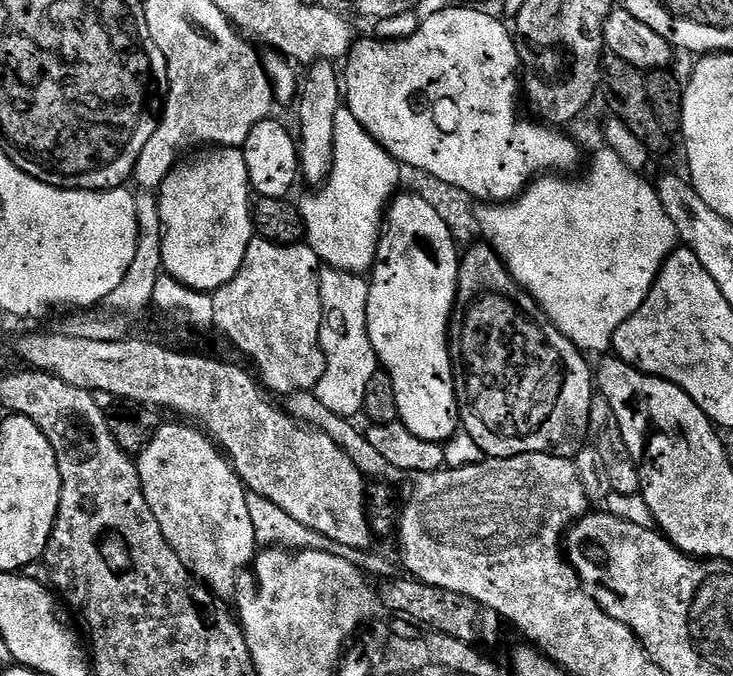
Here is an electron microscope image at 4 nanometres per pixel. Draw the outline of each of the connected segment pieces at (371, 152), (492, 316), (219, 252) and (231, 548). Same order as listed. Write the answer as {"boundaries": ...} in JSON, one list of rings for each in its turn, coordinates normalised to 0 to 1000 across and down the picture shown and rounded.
{"boundaries":[[[[472,157],[456,169],[456,228],[446,266],[427,290],[408,297],[415,324],[417,359],[428,370],[438,392],[464,402],[502,405],[513,385],[518,345],[527,330],[527,309],[546,272],[547,244],[483,175]]],[[[653,358],[645,364],[640,373],[634,371],[628,380],[628,398],[625,399],[625,429],[622,430],[622,453],[619,457],[619,472],[614,481],[614,497],[622,509],[628,513],[628,527],[625,521],[625,538],[633,544],[638,544],[638,575],[632,575],[630,590],[626,593],[628,599],[628,627],[630,629],[632,638],[637,641],[641,648],[647,648],[647,654],[652,657],[656,666],[660,669],[662,676],[674,680],[689,680],[697,675],[711,675],[712,672],[723,672],[724,669],[744,669],[752,675],[772,675],[776,678],[784,676],[794,663],[798,661],[799,652],[797,649],[802,645],[802,638],[805,638],[805,629],[794,618],[775,618],[772,612],[756,612],[756,589],[761,586],[769,586],[772,580],[772,565],[775,559],[794,559],[791,553],[783,553],[778,550],[778,544],[769,544],[767,547],[767,533],[764,533],[764,518],[756,515],[753,503],[748,503],[750,497],[734,497],[731,485],[729,482],[720,482],[704,462],[701,456],[688,444],[690,441],[690,432],[685,432],[688,438],[668,438],[666,429],[660,429],[660,417],[666,414],[668,420],[666,423],[709,423],[709,419],[701,413],[701,410],[693,404],[693,398],[689,396],[688,389],[683,388],[682,379],[675,373],[671,365],[664,361],[664,358]]],[[[284,216],[262,229],[247,235],[216,280],[218,327],[224,336],[218,348],[222,401],[241,419],[267,432],[293,435],[303,423],[308,423],[308,417],[322,410],[347,352],[336,234],[327,219],[304,216]]],[[[243,624],[243,626],[248,626],[248,627],[225,626],[222,630],[220,630],[220,633],[217,633],[217,636],[213,638],[213,641],[210,642],[210,648],[207,649],[207,652],[205,652],[205,655],[202,655],[201,660],[198,660],[196,667],[190,670],[188,697],[191,701],[191,722],[196,728],[196,735],[199,737],[199,743],[205,749],[205,754],[210,760],[210,766],[216,766],[216,787],[217,787],[217,791],[221,794],[221,797],[224,797],[228,802],[228,805],[232,809],[235,809],[235,812],[237,814],[237,820],[243,820],[243,825],[246,827],[246,830],[250,831],[250,834],[254,836],[254,839],[256,839],[256,845],[262,848],[263,854],[266,854],[266,857],[269,859],[277,861],[280,865],[282,865],[282,868],[285,871],[288,871],[288,874],[291,877],[293,877],[293,880],[296,883],[304,885],[304,882],[311,882],[315,879],[315,876],[318,880],[318,877],[321,877],[323,874],[325,854],[329,851],[329,848],[332,848],[334,845],[334,842],[337,842],[340,839],[340,836],[342,836],[342,833],[344,833],[344,830],[345,830],[345,827],[352,815],[352,803],[351,803],[348,787],[347,787],[347,777],[345,777],[344,771],[341,769],[341,759],[338,759],[338,754],[337,754],[336,737],[338,734],[338,728],[336,726],[336,723],[333,720],[333,714],[330,712],[327,712],[327,704],[321,698],[319,694],[317,694],[315,686],[311,685],[306,670],[300,667],[299,661],[296,661],[296,658],[293,655],[291,655],[291,652],[288,649],[285,649],[285,646],[282,643],[280,643],[280,641],[277,638],[274,638],[274,635],[271,632],[258,630],[255,626],[251,626],[251,624]]]]}

